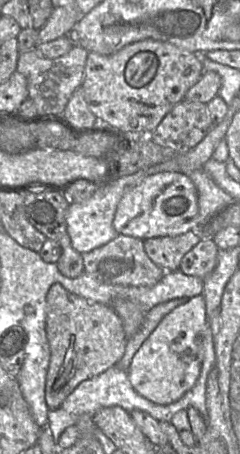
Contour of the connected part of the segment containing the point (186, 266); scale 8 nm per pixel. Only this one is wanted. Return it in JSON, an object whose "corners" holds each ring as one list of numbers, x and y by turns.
{"corners":[[201,239,182,258,179,271,205,279,216,267,219,248,212,239]]}

